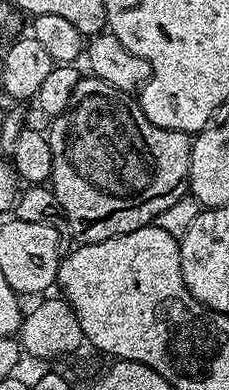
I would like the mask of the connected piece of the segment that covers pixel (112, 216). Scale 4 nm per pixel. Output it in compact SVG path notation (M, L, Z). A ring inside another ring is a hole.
M94 77L80 78L77 89L73 89L73 97L69 97L69 105L61 114L52 118L51 126L47 128L45 134L49 141L49 149L53 153L53 169L49 186L51 192L57 197L62 218L64 220L67 218L67 227L71 230L72 237L76 239L74 241L76 244L109 241L113 237L133 233L133 229L152 226L159 214L164 213L170 206L176 205L177 201L188 194L187 178L189 177L192 136L185 131L174 131L153 125L153 121L149 121L149 117L145 117L143 108L130 94L113 89L113 85L109 85L105 81Z

